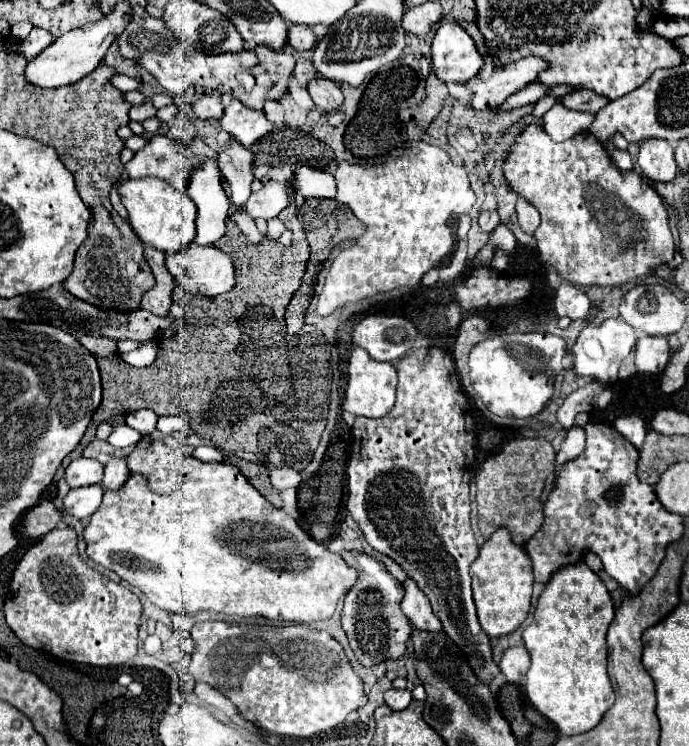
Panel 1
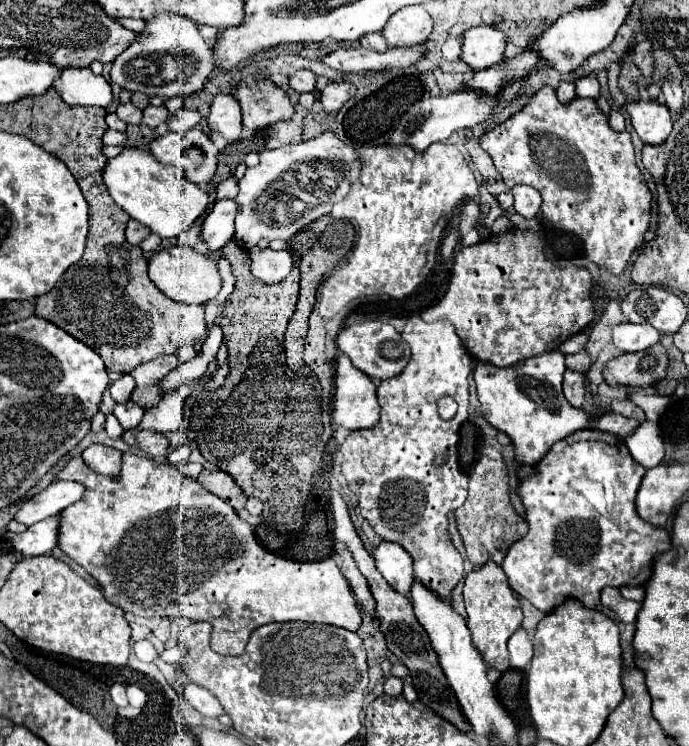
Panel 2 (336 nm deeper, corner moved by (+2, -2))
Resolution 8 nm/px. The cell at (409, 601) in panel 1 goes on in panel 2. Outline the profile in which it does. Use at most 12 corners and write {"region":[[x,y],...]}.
{"region":[[383,541],[375,565],[401,595],[411,595],[413,559],[397,543]]}

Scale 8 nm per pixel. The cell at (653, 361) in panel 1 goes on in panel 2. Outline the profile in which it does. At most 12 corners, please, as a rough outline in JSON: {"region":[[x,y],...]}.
{"region":[[661,343],[605,365],[611,385],[647,387],[665,377]]}

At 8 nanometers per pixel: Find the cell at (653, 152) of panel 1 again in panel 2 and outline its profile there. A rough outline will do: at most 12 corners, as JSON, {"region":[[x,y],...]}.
{"region":[[657,101],[627,107],[639,139],[661,145],[673,127],[671,113]]}

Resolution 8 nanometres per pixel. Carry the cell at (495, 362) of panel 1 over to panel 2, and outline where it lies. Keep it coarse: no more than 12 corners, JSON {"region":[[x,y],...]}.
{"region":[[557,351],[475,365],[485,419],[537,463],[579,429],[627,437],[639,423],[573,409]]}

